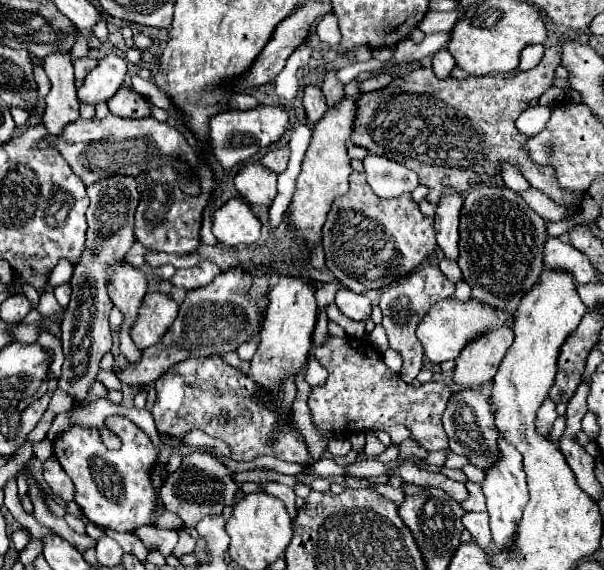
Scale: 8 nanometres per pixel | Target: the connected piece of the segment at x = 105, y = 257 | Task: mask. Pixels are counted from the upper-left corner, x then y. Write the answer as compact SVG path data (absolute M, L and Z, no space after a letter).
M111 176L87 186L87 196L91 200L87 210L87 248L79 264L75 264L71 286L71 302L67 306L61 324L61 342L65 352L63 374L59 378L59 388L63 388L75 404L81 404L93 382L97 382L99 362L103 354L111 350L111 330L109 330L109 310L113 308L111 298L105 290L105 268L107 264L121 260L129 248L135 244L133 224L135 210L139 204L137 182L131 176Z

